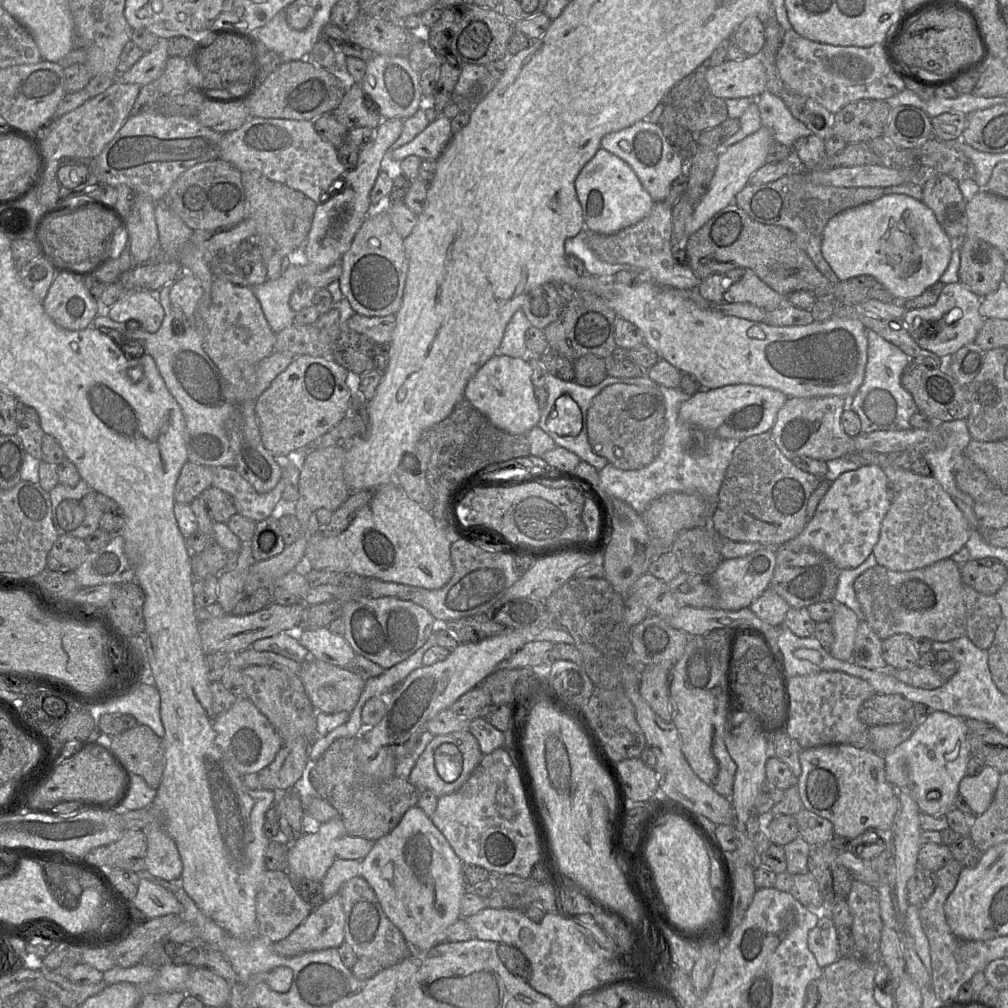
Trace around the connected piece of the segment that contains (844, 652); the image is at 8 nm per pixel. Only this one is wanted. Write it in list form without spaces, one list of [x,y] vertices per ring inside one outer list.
[[[834,600],[833,603],[834,613],[829,622],[833,628],[834,642],[829,652],[838,660],[851,661],[859,619],[846,605]]]

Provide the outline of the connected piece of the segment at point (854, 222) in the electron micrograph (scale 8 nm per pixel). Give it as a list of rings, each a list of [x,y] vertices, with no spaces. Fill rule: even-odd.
[[[888,194],[833,216],[824,228],[821,251],[840,281],[871,275],[891,292],[896,301],[904,301],[919,296],[940,280],[949,264],[953,244],[933,211],[922,201],[904,194]]]

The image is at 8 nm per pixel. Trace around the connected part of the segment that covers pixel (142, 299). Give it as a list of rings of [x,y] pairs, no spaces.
[[[135,290],[112,305],[108,317],[121,323],[134,320],[139,323],[139,328],[154,333],[160,328],[164,315],[157,292]]]

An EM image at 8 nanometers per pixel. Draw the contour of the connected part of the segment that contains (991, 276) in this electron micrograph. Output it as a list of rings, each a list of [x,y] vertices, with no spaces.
[[[965,237],[959,252],[959,282],[981,298],[1000,286],[1007,261],[996,247],[976,237]]]

